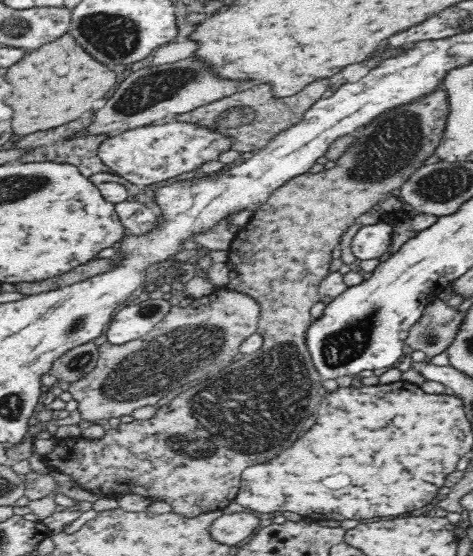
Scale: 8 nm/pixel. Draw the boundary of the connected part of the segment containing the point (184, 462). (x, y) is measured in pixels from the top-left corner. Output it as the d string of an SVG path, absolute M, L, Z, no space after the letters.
M442 88L413 102L394 106L357 129L353 142L337 158L335 166L317 173L298 174L271 191L265 202L256 206L250 221L235 234L228 248L229 261L235 264L238 277L225 286L243 291L260 305L257 332L263 335L262 347L231 362L213 378L179 393L150 420L121 423L115 430L106 432L102 440L81 437L59 440L53 452L45 456L49 468L70 474L82 489L105 497L135 494L161 498L173 507L173 513L189 518L227 508L239 493L243 471L249 466L271 461L299 440L313 424L313 410L328 394L307 348L306 338L313 322L311 308L321 301L319 286L330 273L331 251L357 219L372 211L375 204L381 204L393 190L399 190L428 158L436 154L449 112L447 93Z

